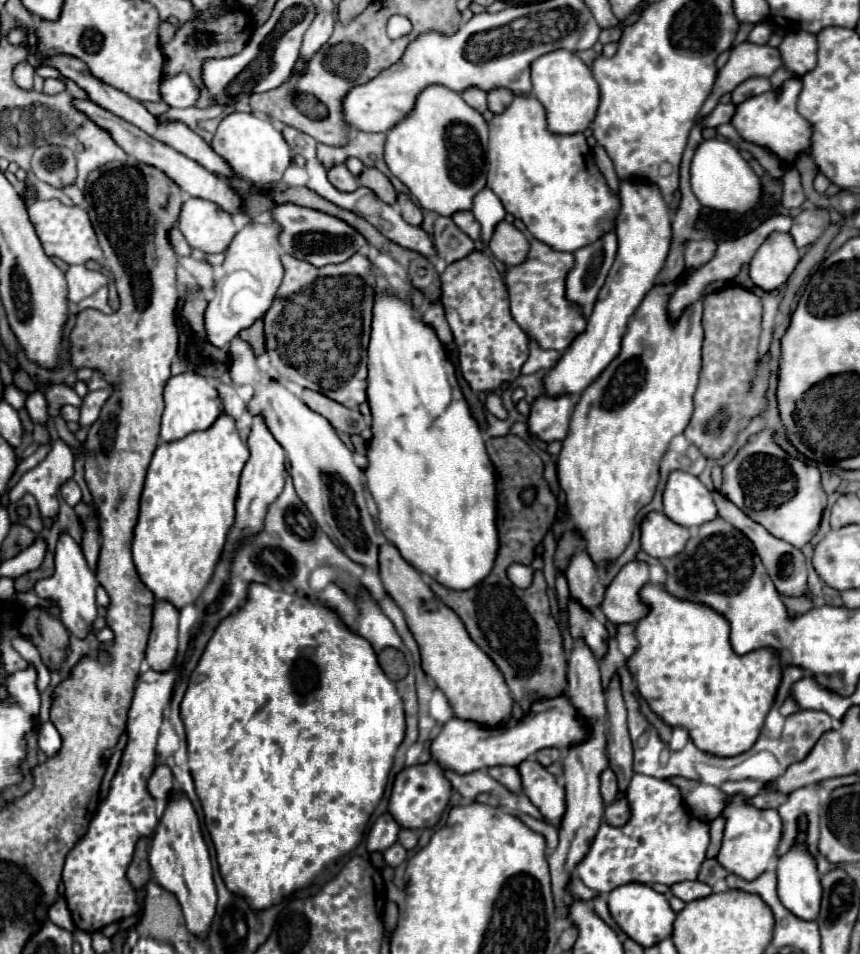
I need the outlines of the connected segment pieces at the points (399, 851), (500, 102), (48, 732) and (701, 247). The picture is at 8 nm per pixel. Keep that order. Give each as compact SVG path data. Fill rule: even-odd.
M396 842L394 846L390 846L390 848L384 852L384 860L386 860L388 866L396 868L398 864L402 864L402 862L406 860L406 848Z
M496 88L496 90L488 92L488 110L492 114L502 114L510 106L512 100L514 100L514 94L510 90Z
M36 722L34 730L36 730L36 740L38 740L40 750L42 750L46 756L54 756L54 754L60 750L60 744L62 744L60 734L56 732L54 724L52 724L52 722L44 722L44 724Z
M690 240L686 244L686 250L684 250L684 256L686 256L686 270L692 270L692 268L698 268L702 264L706 264L714 252L716 252L716 242L714 240Z

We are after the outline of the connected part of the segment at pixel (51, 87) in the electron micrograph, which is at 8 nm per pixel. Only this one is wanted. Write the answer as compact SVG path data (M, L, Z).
M46 78L46 82L44 82L44 92L46 94L58 94L58 92L64 92L64 90L66 90L64 80L60 80L60 78Z

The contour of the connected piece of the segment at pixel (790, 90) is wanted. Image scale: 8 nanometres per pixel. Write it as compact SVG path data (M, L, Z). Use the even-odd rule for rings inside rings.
M790 78L780 86L780 94L770 90L758 96L750 96L736 106L736 112L732 116L732 126L738 130L740 138L744 142L752 142L776 154L784 168L792 166L796 156L810 148L812 124L806 118L802 118L796 110L796 100L798 100L800 90L802 90L802 80Z

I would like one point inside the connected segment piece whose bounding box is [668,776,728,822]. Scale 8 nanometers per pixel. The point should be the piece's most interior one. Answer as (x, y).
(704, 801)

